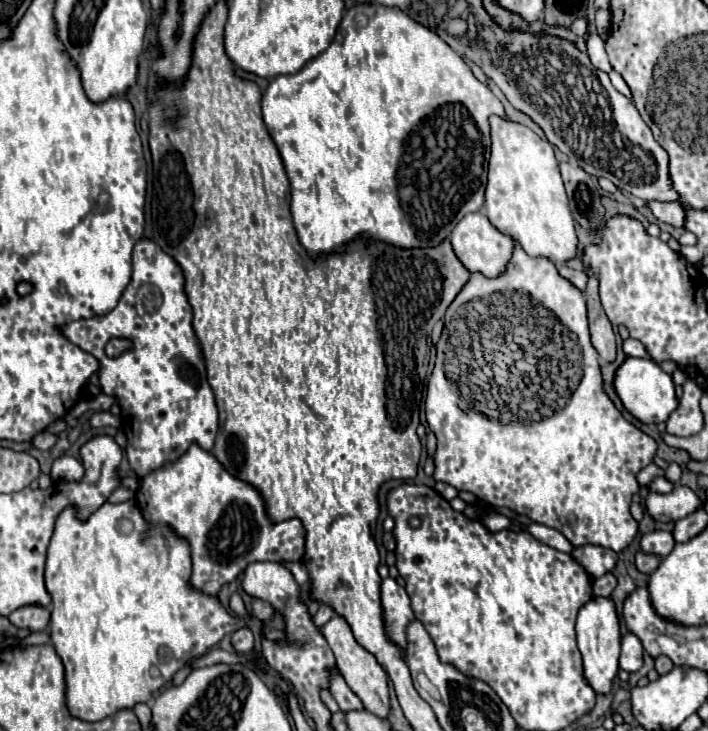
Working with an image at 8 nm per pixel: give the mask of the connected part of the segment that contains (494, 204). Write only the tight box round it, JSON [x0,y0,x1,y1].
[484,117,580,265]

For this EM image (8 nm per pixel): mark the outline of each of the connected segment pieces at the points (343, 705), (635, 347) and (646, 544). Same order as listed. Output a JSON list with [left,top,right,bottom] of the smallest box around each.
[[330,669,362,711],[624,339,650,359],[640,531,676,557]]

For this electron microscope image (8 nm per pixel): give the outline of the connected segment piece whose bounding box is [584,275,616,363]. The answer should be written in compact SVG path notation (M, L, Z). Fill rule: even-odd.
M588 275L588 287L586 287L584 297L586 297L586 305L588 305L592 345L600 353L604 363L612 363L616 359L616 337L614 337L612 325L600 305L600 299L598 299L598 277L596 275Z

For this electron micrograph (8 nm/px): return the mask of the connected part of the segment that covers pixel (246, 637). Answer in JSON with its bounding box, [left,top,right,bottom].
[232,629,254,655]

